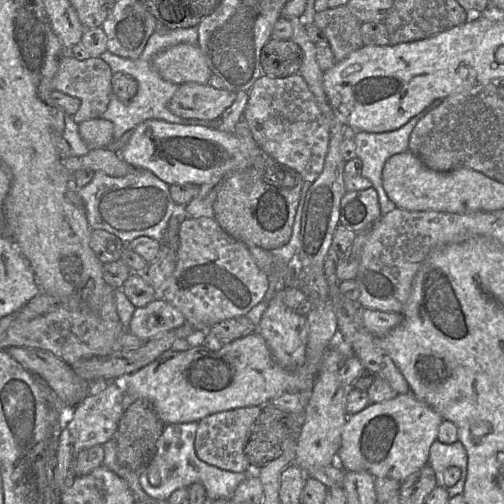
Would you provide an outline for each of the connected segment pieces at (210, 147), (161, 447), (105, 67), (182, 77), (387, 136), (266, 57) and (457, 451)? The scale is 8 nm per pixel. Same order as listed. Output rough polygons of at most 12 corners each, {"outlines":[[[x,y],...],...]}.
{"outlines":[[[149,119],[118,154],[169,185],[251,165],[254,138]],[[198,422],[166,424],[138,474],[142,490],[166,501],[200,483],[205,499],[227,499],[254,470],[200,460]],[[100,58],[59,59],[52,88],[80,100],[80,124],[100,118],[112,71]],[[197,44],[154,56],[162,78],[208,84],[213,74]],[[435,100],[397,130],[354,131],[361,175],[375,188],[382,215],[396,208],[383,188],[382,171],[408,150],[412,130]],[[270,39],[261,51],[263,73],[299,72],[303,51],[291,39]],[[436,440],[427,464],[444,486],[443,472],[460,468],[459,480],[446,488],[449,497],[462,494],[467,475],[467,453],[460,441]]]}

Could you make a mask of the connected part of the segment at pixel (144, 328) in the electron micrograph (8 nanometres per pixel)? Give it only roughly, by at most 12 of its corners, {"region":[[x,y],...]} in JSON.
{"region":[[156,297],[135,308],[128,332],[145,342],[182,326],[184,315]]}

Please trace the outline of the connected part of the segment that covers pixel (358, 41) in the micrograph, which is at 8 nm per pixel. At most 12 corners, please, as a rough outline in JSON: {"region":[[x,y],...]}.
{"region":[[347,5],[317,12],[337,62],[364,45]]}

